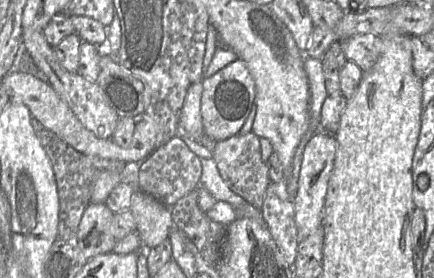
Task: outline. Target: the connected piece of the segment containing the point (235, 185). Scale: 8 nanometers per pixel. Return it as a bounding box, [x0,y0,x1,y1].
[210,132,271,210]

